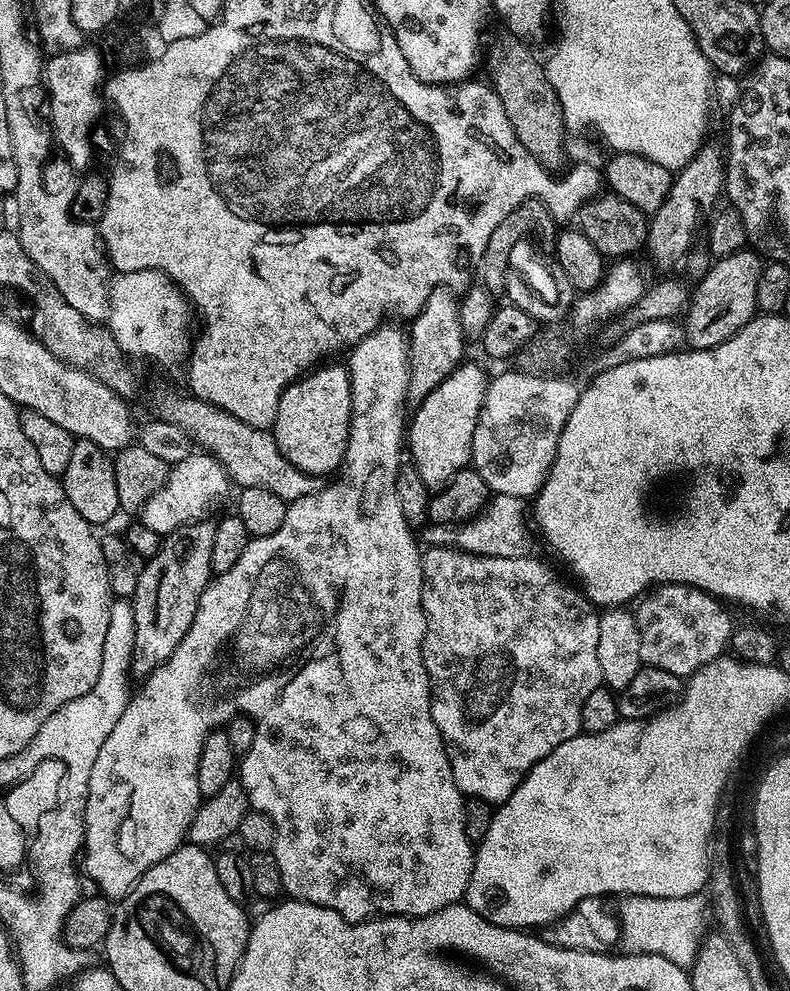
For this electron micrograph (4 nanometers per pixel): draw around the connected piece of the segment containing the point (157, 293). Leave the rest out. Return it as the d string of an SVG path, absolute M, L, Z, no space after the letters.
M158 268L122 272L111 277L106 326L129 357L149 356L160 364L176 364L181 359L181 363L190 352L188 327L192 316L189 297Z

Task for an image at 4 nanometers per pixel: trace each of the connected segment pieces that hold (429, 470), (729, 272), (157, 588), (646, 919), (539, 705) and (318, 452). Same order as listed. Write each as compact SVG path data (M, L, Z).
M461 363L449 376L439 384L420 404L415 405L413 416L406 428L406 452L410 457L410 463L420 475L421 484L425 484L429 490L439 490L448 481L454 478L462 469L469 467L472 452L471 444L474 442L475 422L478 420L479 411L482 410L484 392L489 381L484 378L484 372L476 364Z
M741 250L729 256L719 257L716 265L701 278L696 284L696 289L691 289L690 299L686 304L686 311L682 316L684 325L684 339L693 349L717 348L726 342L738 330L742 330L757 315L756 294L758 292L759 276L762 269L762 260L755 251Z
M189 522L165 535L157 553L139 569L136 590L130 597L136 643L136 655L132 657L133 677L143 678L162 663L176 649L190 628L190 622L194 622L200 596L214 576L210 553L216 525L204 523Z
M697 894L686 898L658 898L657 896L625 895L620 904L618 921L620 924L619 943L628 954L645 952L651 956L670 958L670 962L681 966L691 966L700 951L700 941L705 935L706 900Z
M457 546L451 548L427 548L422 552L422 570L424 571L424 589L422 590L422 606L426 618L426 634L422 642L422 662L426 666L428 685L432 687L432 713L434 726L442 734L448 745L450 770L454 774L454 782L465 797L474 800L486 800L493 806L499 806L514 794L516 787L524 780L534 765L542 762L546 754L550 754L562 742L581 735L580 719L582 718L582 702L596 688L604 684L602 666L598 666L598 630L601 613L575 583L567 584L554 569L535 555L516 558L478 556L465 552Z
M343 363L331 364L317 367L299 380L293 380L278 402L274 425L278 450L298 470L315 478L322 478L327 472L335 473L343 464L352 417L347 367Z

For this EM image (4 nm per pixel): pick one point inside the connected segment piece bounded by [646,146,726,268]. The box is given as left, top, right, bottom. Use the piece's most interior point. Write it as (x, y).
(670, 228)

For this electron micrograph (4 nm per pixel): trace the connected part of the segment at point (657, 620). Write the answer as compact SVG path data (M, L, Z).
M662 584L653 587L639 604L640 609L635 609L634 615L640 635L640 659L647 667L661 668L687 678L701 665L725 655L734 623L727 610L720 605L723 603L712 593L689 584Z

